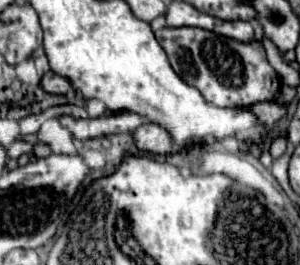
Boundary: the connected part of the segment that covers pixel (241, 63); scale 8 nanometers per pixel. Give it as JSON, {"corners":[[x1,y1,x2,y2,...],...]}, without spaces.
{"corners":[[160,28,154,32,158,44,168,54,174,72,190,86,196,86,206,102,214,106,238,106,274,100,282,82,266,60,262,44,242,44,202,28]]}

